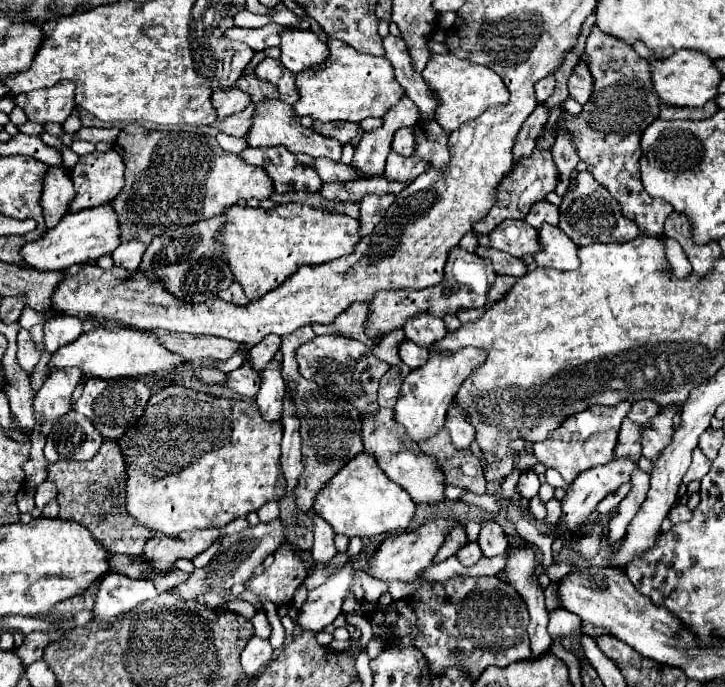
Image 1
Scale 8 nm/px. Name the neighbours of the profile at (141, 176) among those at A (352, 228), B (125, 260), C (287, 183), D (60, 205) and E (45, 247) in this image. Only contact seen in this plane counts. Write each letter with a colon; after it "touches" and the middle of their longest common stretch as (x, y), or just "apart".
A: touches (228, 208)
B: touches (136, 241)
C: touches (261, 168)
D: apart
E: touches (116, 220)

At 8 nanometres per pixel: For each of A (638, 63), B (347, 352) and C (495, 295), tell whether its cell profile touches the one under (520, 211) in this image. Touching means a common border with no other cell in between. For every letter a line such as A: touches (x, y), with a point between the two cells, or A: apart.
A: touches (543, 149)
B: apart
C: apart

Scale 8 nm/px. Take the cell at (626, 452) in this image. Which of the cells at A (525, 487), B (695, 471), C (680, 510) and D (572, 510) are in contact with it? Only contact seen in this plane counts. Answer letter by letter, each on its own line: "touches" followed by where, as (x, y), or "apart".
A: apart
B: apart
C: apart
D: touches (625, 458)

